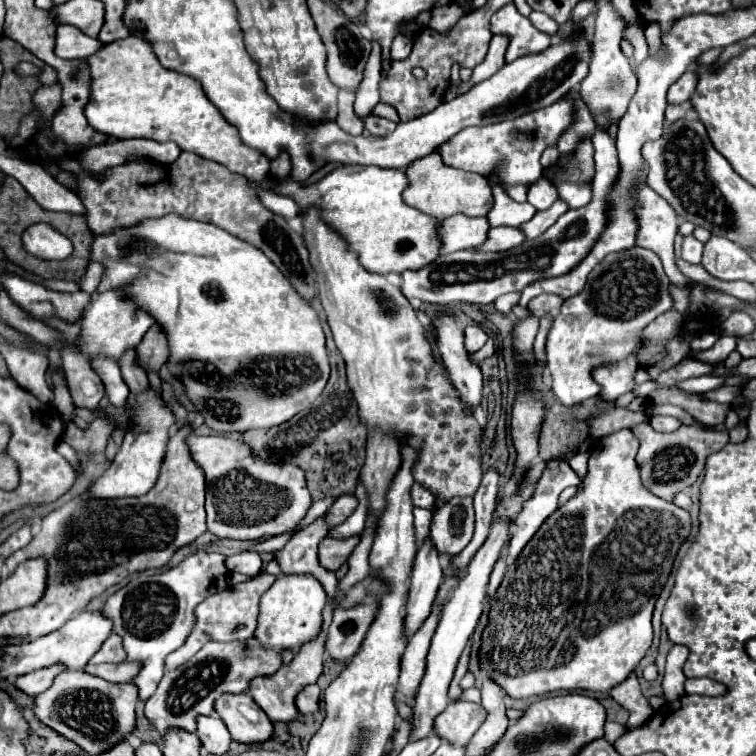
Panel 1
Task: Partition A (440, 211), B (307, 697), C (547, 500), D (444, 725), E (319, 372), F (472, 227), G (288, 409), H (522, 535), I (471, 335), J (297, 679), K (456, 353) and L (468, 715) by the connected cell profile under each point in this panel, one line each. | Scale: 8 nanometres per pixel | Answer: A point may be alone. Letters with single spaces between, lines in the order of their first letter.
A
B
C H
D L
E G
F
I
J
K

